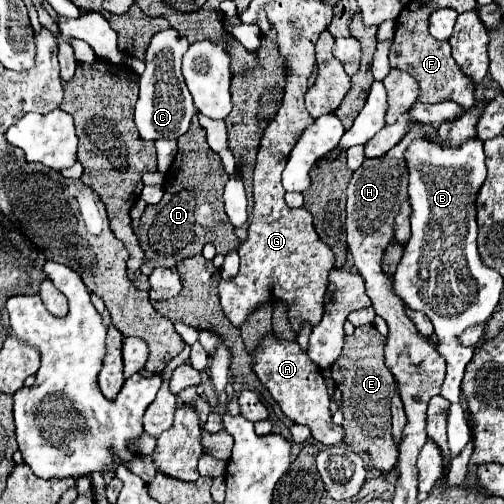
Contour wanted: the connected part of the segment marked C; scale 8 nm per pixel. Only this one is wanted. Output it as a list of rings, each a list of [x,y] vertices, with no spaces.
[[[173,28],[157,32],[147,48],[145,54],[147,70],[141,74],[139,100],[135,104],[135,124],[143,140],[179,138],[181,134],[187,132],[191,118],[197,114],[197,108],[193,106],[193,98],[181,74],[181,58],[187,48],[189,48],[187,38]]]

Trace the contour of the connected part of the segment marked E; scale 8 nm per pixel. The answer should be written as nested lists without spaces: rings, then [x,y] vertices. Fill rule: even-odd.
[[[373,324],[355,328],[353,336],[345,338],[345,346],[337,362],[331,366],[331,376],[343,392],[343,442],[359,454],[367,454],[377,470],[391,470],[397,462],[397,446],[391,436],[391,410],[389,402],[397,392],[395,378],[383,360],[385,338]]]

